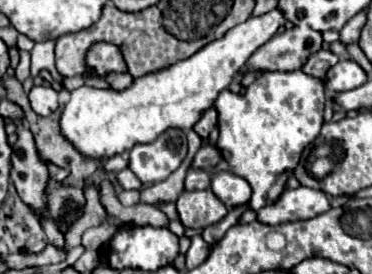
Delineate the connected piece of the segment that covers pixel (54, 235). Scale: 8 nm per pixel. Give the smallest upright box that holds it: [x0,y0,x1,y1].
[43,218,65,248]

